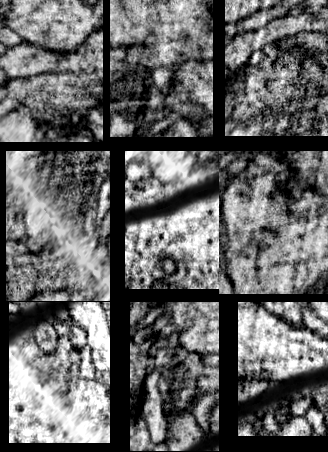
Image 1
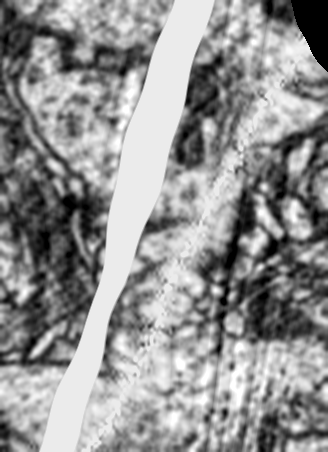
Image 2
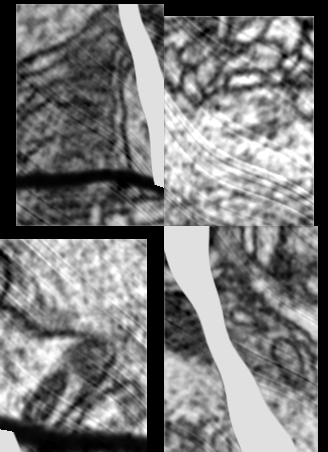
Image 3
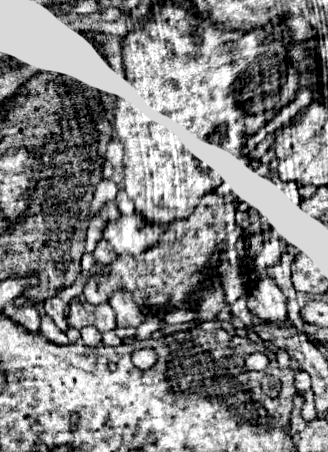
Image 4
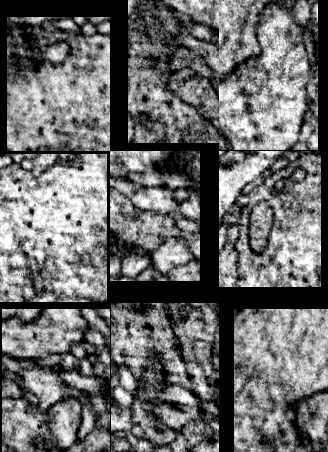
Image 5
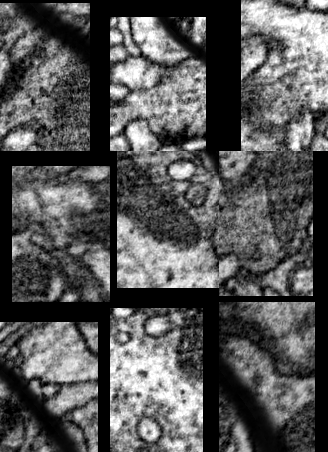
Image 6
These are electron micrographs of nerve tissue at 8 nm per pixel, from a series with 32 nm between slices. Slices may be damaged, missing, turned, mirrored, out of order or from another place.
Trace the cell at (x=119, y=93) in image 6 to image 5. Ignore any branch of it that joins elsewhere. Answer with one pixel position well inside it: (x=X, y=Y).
(x=195, y=206)

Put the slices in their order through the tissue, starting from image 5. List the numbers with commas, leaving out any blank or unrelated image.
5, 3, 2, 1, 4, 6

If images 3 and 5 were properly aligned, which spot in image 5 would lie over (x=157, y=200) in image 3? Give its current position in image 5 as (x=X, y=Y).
(x=146, y=188)

